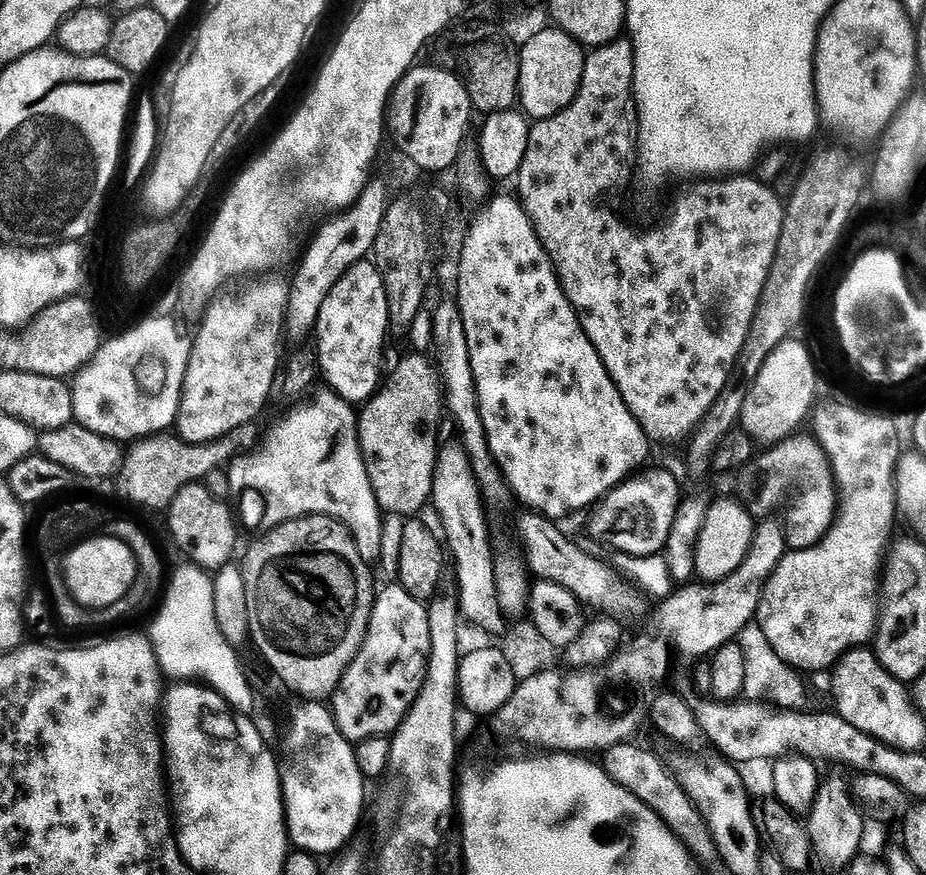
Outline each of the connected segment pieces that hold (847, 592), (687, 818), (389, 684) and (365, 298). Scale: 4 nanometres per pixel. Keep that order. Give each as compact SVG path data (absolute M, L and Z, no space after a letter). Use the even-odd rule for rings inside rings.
M820 412L820 420L810 420L810 428L812 432L820 428L814 435L816 439L819 440L821 447L824 448L824 452L829 458L834 479L840 493L836 518L833 521L831 530L827 532L824 539L822 539L819 544L816 544L814 547L795 549L794 551L785 553L782 562L778 564L774 574L767 580L767 586L764 587L756 619L763 628L764 634L766 634L766 638L768 638L768 642L770 642L773 650L777 652L778 657L800 672L805 672L804 670L831 669L849 650L863 647L875 637L880 619L880 603L878 604L878 596L880 594L881 597L882 594L882 584L880 588L880 570L882 568L882 560L886 558L886 546L888 544L890 527L893 526L894 520L898 518L894 488L883 480L885 476L888 476L888 468L896 467L893 464L888 464L888 460L884 460L884 464L880 464L880 460L876 460L876 464L868 465L864 464L864 460L856 460L856 456L848 456L848 452L852 452L852 440L848 440L848 436L840 436L840 428L836 428L836 424L832 424L832 428L828 428L828 416L824 416L824 412Z
M625 742L605 751L602 756L604 773L615 784L622 786L631 796L638 798L649 810L655 812L664 821L664 825L680 837L697 857L708 855L711 857L716 847L708 832L708 823L702 818L702 814L696 808L696 803L689 798L686 790L682 790L682 786L661 757L659 760L650 749L639 748L634 743Z
M401 586L384 587L379 589L372 608L372 621L360 650L359 662L352 665L347 681L348 696L356 708L340 708L334 719L335 731L353 742L375 736L391 737L408 717L428 678L428 659L432 649L428 609L407 589Z
M371 259L360 260L356 265L350 266L337 285L326 294L325 301L320 307L316 319L316 356L320 359L320 368L324 371L324 380L331 391L337 392L353 406L363 405L372 399L377 388L382 383L384 368L384 339L390 336L390 317L388 315L388 299L384 285L384 273L376 267Z

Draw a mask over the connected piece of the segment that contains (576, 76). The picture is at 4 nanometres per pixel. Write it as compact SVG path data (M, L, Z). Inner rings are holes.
M544 26L541 31L522 45L520 53L520 91L518 104L525 116L539 122L557 116L569 108L579 94L583 82L585 45L575 40L560 26Z

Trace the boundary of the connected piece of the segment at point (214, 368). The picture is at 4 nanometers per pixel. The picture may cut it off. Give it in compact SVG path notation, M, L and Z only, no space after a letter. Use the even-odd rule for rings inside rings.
M256 288L241 300L224 300L221 304L213 303L207 309L209 312L204 318L205 324L201 326L196 341L193 339L190 344L192 353L188 359L180 409L175 420L175 427L180 428L180 439L188 444L220 440L242 429L243 424L250 423L263 410L272 392L276 371L280 368L280 340L282 344L286 336L288 295L284 288Z

